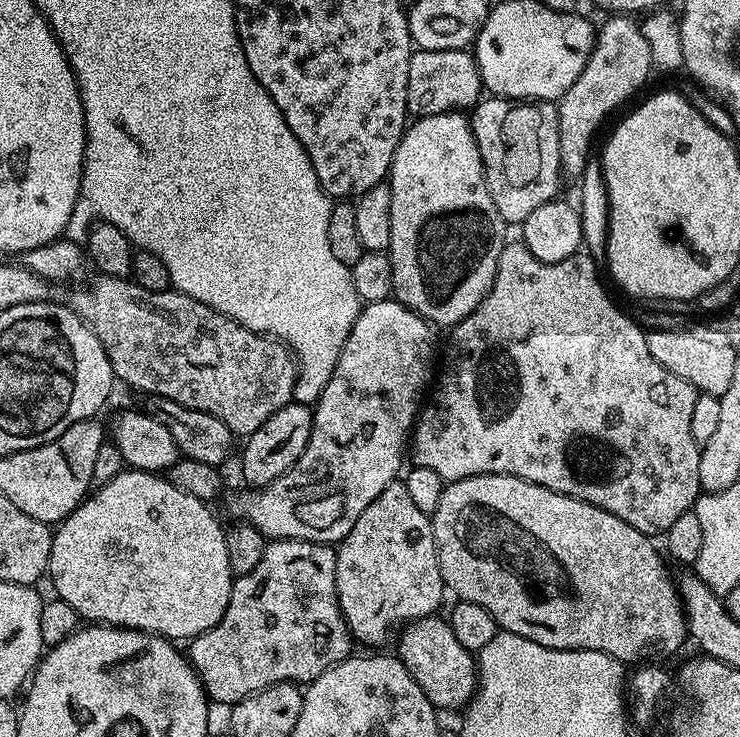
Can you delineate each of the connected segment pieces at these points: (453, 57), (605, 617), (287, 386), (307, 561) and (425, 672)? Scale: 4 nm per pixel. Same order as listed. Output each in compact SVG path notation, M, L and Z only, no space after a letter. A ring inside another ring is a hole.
M416 50L408 67L406 102L412 118L433 116L443 112L468 110L481 99L482 85L476 57L468 50Z
M471 476L461 480L445 483L442 498L438 498L438 506L430 513L432 533L436 543L436 553L440 563L440 573L447 591L453 597L474 602L486 610L494 618L497 629L513 632L522 638L530 638L534 642L551 648L553 652L571 652L575 649L598 650L602 654L610 654L625 666L636 666L641 662L660 662L663 656L672 656L688 636L688 622L684 618L684 606L674 580L668 577L668 568L664 565L665 557L655 548L653 537L644 532L634 530L622 518L610 514L584 500L575 500L561 492L551 492L546 486L523 480L517 476Z
M101 275L99 279L100 281L93 286L92 292L84 292L77 298L74 310L83 318L88 329L98 338L98 342L102 342L102 346L112 363L112 371L117 381L125 380L130 387L141 388L142 391L149 392L149 397L170 398L190 410L202 410L206 414L218 418L218 422L226 422L229 430L240 438L248 437L251 432L258 430L258 426L262 426L262 422L266 422L266 418L270 418L270 414L282 410L282 406L293 403L292 395L298 379L298 360L290 351L287 343L258 332L251 332L246 326L210 310L210 306L202 306L202 302L198 302L181 292L175 290L151 292L138 286L131 279L118 276Z
M273 540L265 543L262 562L258 562L258 566L250 570L250 574L242 574L233 579L226 614L222 614L222 618L213 628L206 630L201 636L192 637L187 645L186 655L192 667L196 669L196 675L200 677L200 683L203 684L209 701L216 703L217 700L220 704L231 706L237 704L242 698L275 684L295 682L300 686L307 685L319 678L327 668L334 666L339 660L347 660L350 655L348 644L350 645L348 623L344 621L344 616L340 613L340 597L336 594L336 548L327 544L316 544L313 540Z
M443 615L424 616L421 620L413 621L407 628L409 629L400 642L398 659L404 663L406 670L410 670L414 682L418 682L418 686L426 694L426 698L433 706L440 710L443 710L443 708L463 709L476 695L478 687L477 657L468 652L466 646L462 646L462 642L458 642L458 638L454 638L454 630L448 625L448 621Z

